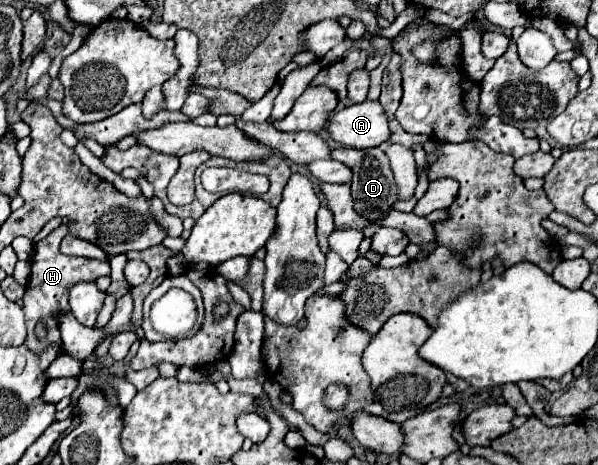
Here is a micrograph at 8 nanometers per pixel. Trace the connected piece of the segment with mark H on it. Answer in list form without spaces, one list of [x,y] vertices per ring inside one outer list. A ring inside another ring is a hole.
[[[60,225],[54,231],[50,231],[44,239],[36,241],[34,245],[34,253],[30,259],[30,281],[26,285],[26,293],[24,293],[24,315],[26,315],[26,327],[28,327],[28,337],[24,341],[24,345],[32,351],[32,353],[40,353],[52,345],[60,347],[62,339],[60,339],[60,327],[58,327],[58,315],[68,313],[70,305],[68,305],[68,293],[76,283],[90,283],[96,281],[102,275],[110,275],[110,265],[108,261],[104,261],[104,265],[94,265],[92,259],[80,259],[80,257],[68,257],[60,253],[60,241],[68,235],[68,225]],[[38,321],[46,321],[48,327],[48,337],[44,341],[36,341],[34,337],[34,327]]]

